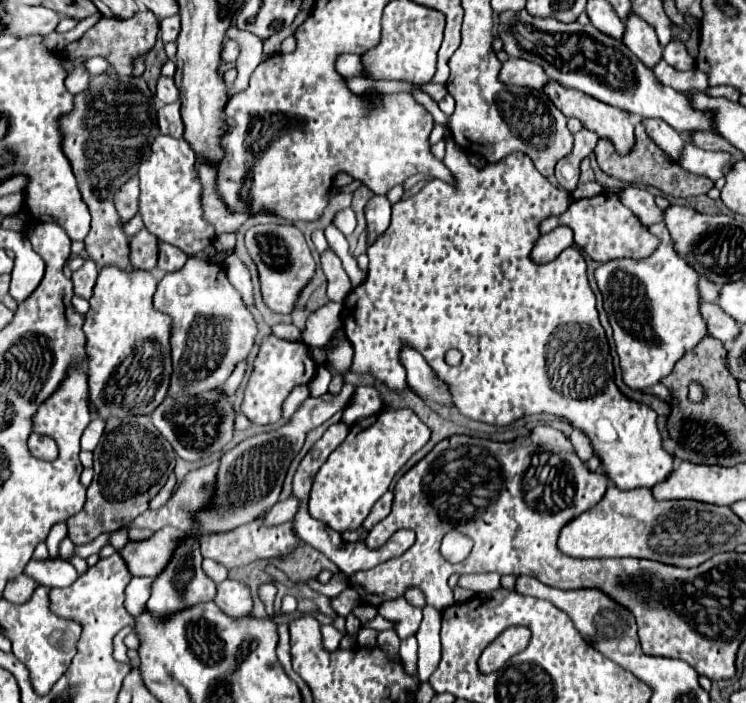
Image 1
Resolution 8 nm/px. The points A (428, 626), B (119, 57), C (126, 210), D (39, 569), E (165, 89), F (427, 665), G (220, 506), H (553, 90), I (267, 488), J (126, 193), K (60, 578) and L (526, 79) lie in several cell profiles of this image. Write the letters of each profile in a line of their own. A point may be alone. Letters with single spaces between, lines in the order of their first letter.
A F
B
C J
D K
E
G I
H
L

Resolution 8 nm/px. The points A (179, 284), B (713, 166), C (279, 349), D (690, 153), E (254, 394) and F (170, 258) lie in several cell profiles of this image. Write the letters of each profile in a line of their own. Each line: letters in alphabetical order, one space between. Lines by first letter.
A
B D
C E
F

